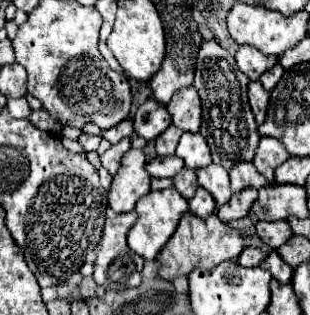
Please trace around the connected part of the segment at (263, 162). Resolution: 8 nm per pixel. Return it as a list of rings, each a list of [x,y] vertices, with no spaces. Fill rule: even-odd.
[[[262,137],[260,143],[258,143],[258,147],[256,147],[256,155],[254,155],[252,163],[268,179],[268,183],[274,183],[274,171],[288,157],[290,157],[288,151],[282,147],[282,143],[278,139],[274,139],[274,137]]]

